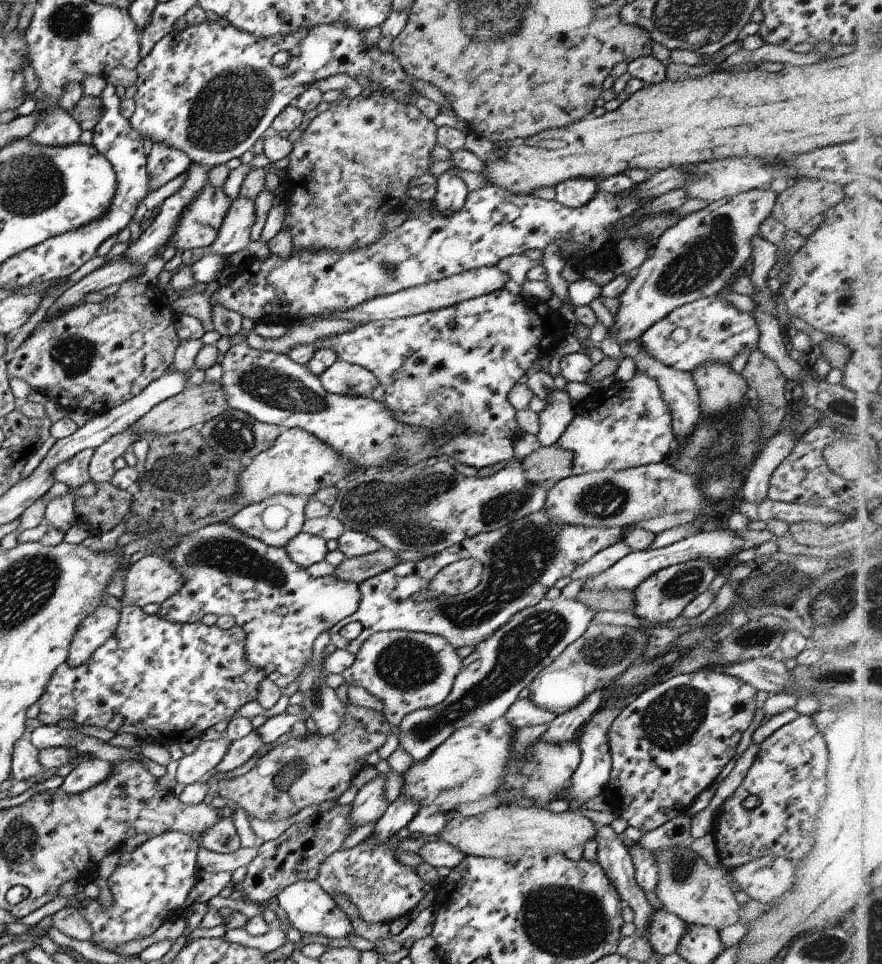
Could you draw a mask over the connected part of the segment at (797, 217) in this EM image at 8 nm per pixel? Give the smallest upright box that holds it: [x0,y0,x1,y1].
[772,179,845,231]

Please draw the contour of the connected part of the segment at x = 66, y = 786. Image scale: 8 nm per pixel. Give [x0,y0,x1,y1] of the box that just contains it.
[46,758,111,794]

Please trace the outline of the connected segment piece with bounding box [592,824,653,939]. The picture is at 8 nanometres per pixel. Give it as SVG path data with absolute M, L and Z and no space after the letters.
M595 824L594 829L595 834L592 839L595 840L595 844L597 844L595 861L597 861L597 864L602 868L605 876L609 879L610 884L613 885L613 888L617 891L619 898L633 911L632 922L635 927L635 935L646 939L648 922L650 921L653 908L647 903L647 900L645 900L643 891L634 879L634 868L628 853L628 848L621 843L622 836L616 835L615 831L611 830L609 825Z

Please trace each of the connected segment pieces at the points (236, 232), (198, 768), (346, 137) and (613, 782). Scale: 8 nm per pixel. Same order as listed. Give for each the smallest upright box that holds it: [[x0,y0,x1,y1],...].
[[210,196,254,257],[175,736,230,785],[280,91,436,251],[607,671,756,834]]

